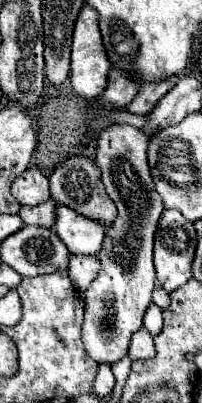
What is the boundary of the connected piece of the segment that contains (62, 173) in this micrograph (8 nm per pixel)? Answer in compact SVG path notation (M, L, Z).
M69 157L51 173L49 181L51 181L51 197L59 205L67 205L69 209L73 209L93 221L99 221L105 227L105 231L109 231L111 223L117 217L117 209L115 209L115 203L109 199L109 195L105 193L105 187L101 183L101 171L97 169L97 165L91 159Z

